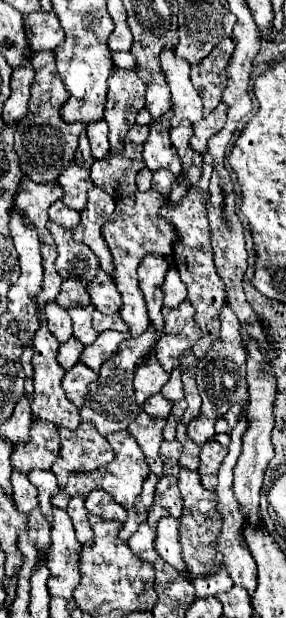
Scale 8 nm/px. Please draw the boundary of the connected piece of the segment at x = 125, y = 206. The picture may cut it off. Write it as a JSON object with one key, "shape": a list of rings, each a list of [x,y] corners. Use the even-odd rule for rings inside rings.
{"shape":[[[153,189],[147,192],[137,190],[131,198],[116,200],[113,218],[103,226],[103,238],[109,244],[115,260],[115,284],[123,298],[121,318],[129,326],[131,336],[141,336],[147,330],[147,308],[145,308],[143,292],[139,292],[137,266],[143,260],[143,256],[149,252],[171,254],[171,248],[175,242],[175,230],[165,220],[159,220],[159,208],[163,204],[165,204],[165,198]]]}

